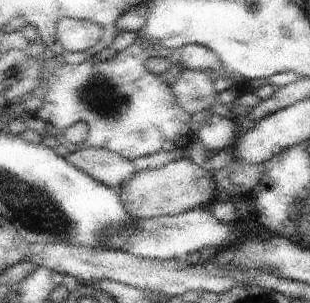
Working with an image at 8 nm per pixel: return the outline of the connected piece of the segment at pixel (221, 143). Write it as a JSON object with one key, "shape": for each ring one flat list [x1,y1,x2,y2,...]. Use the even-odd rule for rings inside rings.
{"shape":[[211,113,200,123,194,136,202,141,204,149,221,151,223,148,233,147,237,126,238,122,230,115]]}

